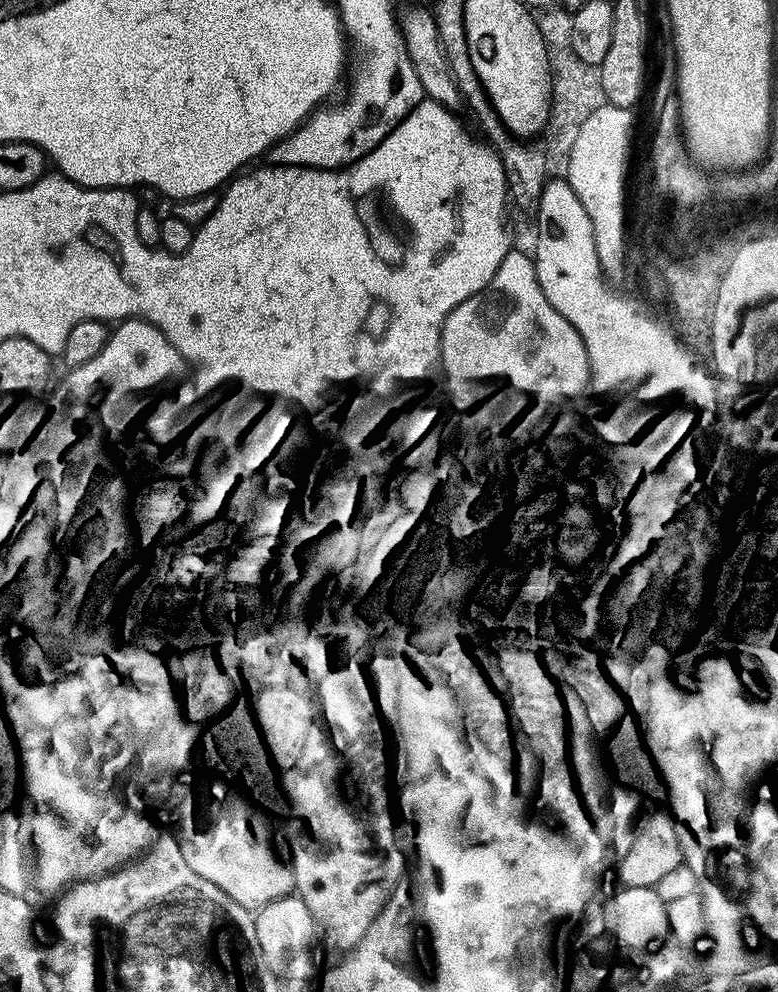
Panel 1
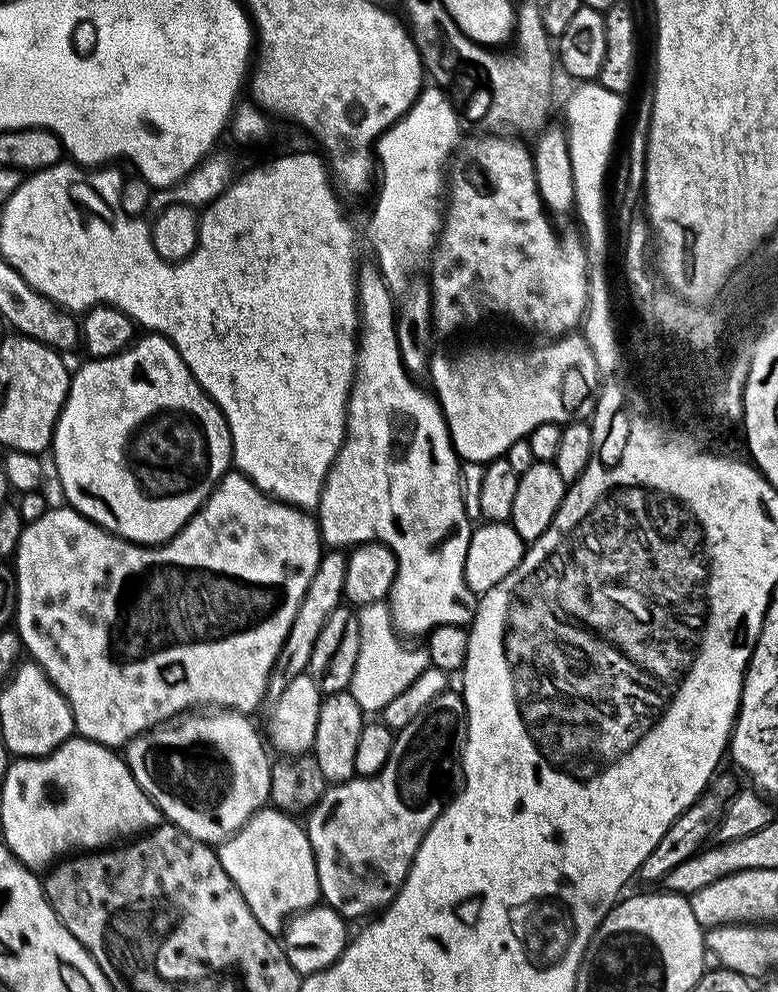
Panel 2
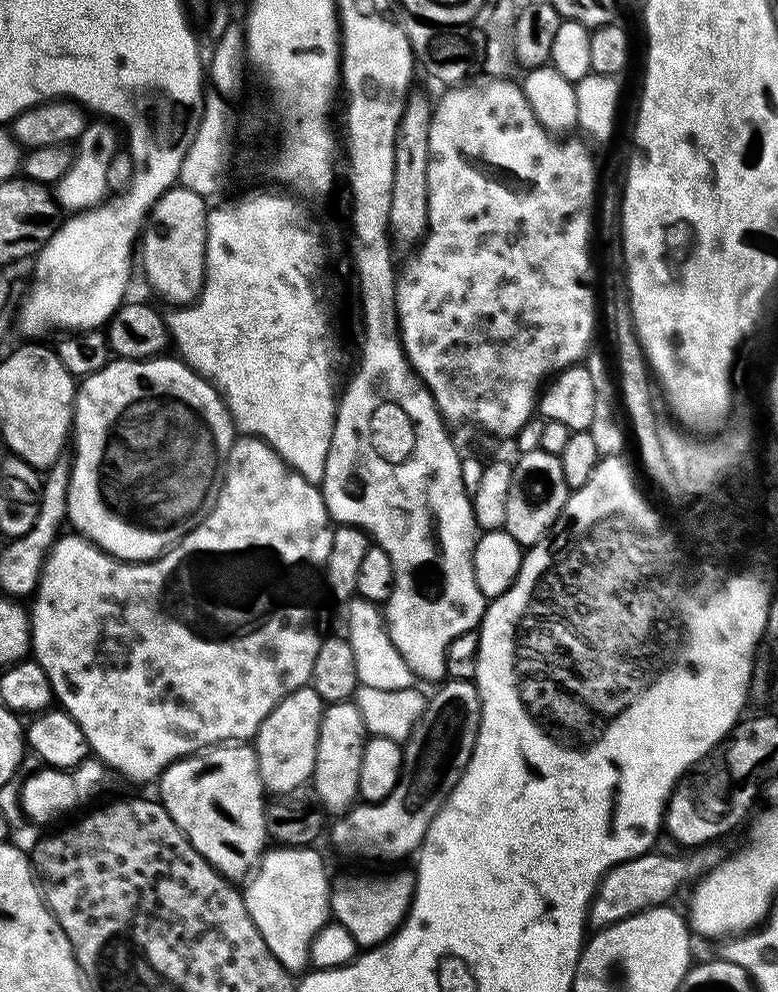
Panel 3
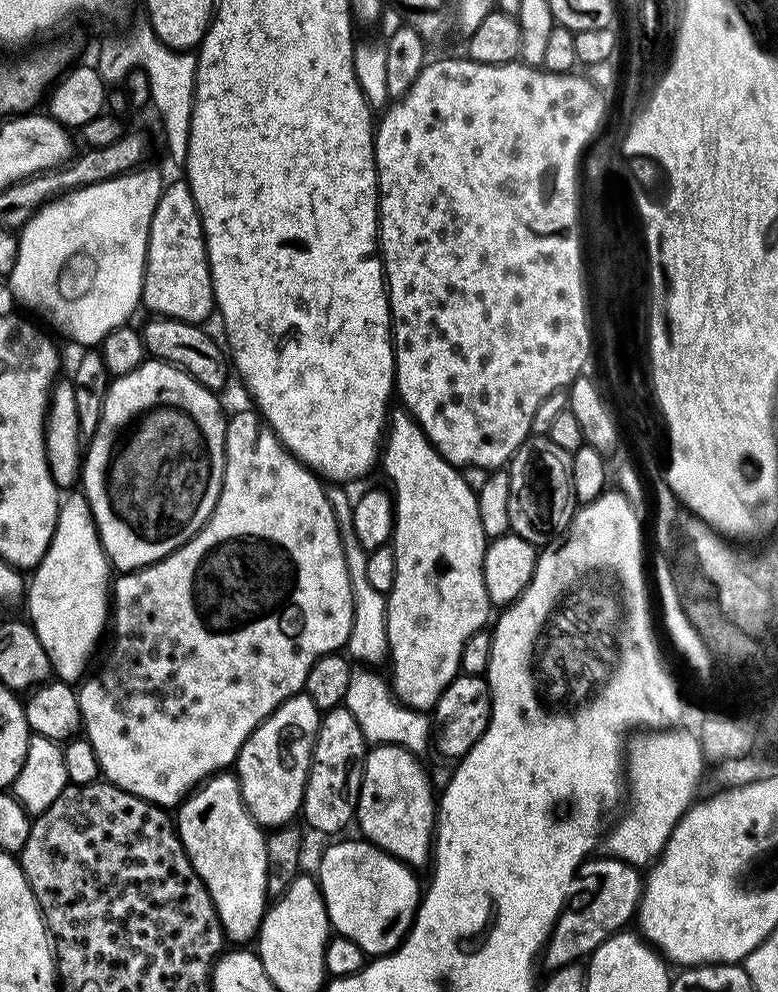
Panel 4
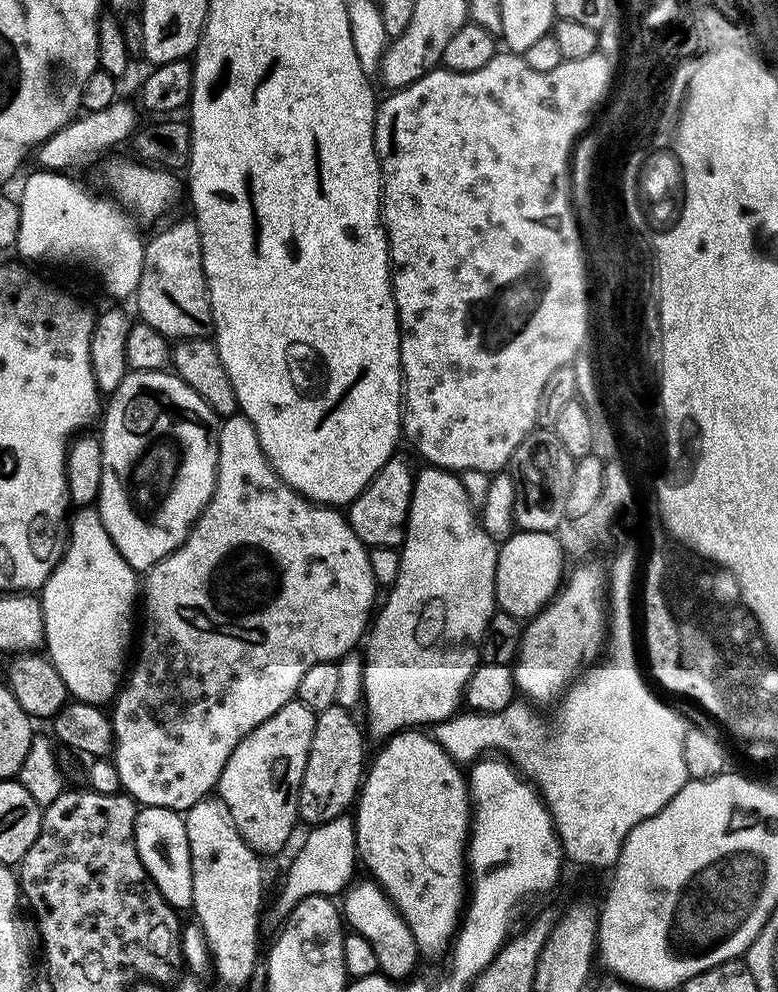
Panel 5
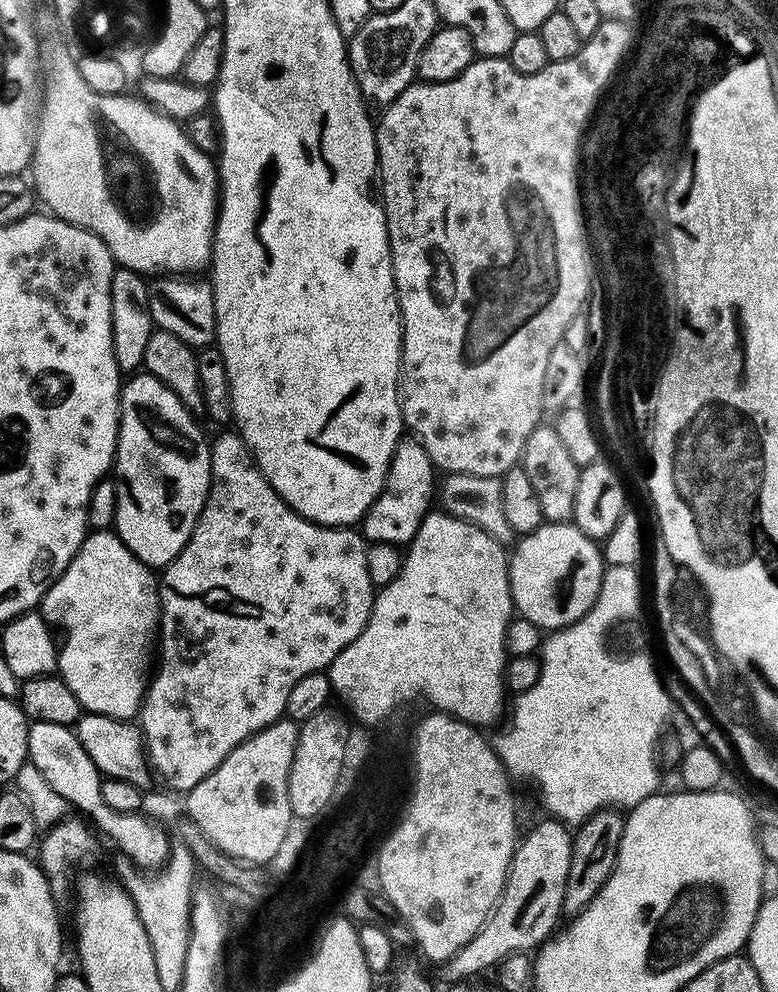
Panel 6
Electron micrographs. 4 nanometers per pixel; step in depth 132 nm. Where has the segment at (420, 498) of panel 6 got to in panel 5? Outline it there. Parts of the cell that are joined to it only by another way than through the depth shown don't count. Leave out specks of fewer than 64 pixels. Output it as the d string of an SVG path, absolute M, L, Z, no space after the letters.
M393 454L368 483L366 490L346 508L346 519L354 534L368 548L386 546L399 549L408 530L408 515L412 506L412 491L416 486L414 467L401 454Z

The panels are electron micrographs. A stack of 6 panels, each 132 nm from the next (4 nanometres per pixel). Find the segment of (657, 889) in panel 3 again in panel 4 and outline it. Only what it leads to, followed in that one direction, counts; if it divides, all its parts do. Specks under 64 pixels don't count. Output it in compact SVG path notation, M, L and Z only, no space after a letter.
M605 855L603 859L589 858L582 865L585 873L596 872L600 885L585 904L580 904L577 908L565 907L560 913L548 936L548 942L542 949L542 964L548 970L564 968L567 964L575 964L591 957L593 950L602 946L602 942L606 942L617 932L627 929L631 925L628 923L631 920L633 923L637 915L640 898L644 894L644 876L641 869L637 865L618 860L615 856Z

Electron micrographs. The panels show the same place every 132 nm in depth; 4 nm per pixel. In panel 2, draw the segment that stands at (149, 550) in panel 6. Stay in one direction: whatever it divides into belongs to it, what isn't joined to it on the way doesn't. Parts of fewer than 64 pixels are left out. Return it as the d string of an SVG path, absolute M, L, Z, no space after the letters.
M144 334L139 337L127 350L118 356L107 356L105 360L89 359L80 369L75 369L68 385L68 397L60 417L56 423L56 433L52 435L50 453L56 459L56 476L60 479L60 488L64 491L67 507L80 512L90 522L98 527L121 536L123 540L131 540L134 544L159 546L179 534L191 520L194 513L199 512L202 505L208 501L213 490L223 476L233 467L232 435L228 429L222 410L200 389L200 384L192 377L192 372L182 362L178 350L171 340L165 336Z

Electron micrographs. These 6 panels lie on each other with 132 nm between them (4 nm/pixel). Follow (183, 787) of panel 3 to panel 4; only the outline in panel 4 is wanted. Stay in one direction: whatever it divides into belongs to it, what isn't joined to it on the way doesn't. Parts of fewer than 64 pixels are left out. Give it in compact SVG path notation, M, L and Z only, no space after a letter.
M216 774L203 781L179 805L180 817L175 817L174 823L178 829L180 841L184 844L184 853L190 858L198 878L206 886L210 894L212 904L224 928L225 937L229 941L248 942L257 935L260 930L260 921L263 920L266 911L266 903L269 899L266 886L266 836L261 825L253 820L244 804L240 793L240 782L232 774Z

